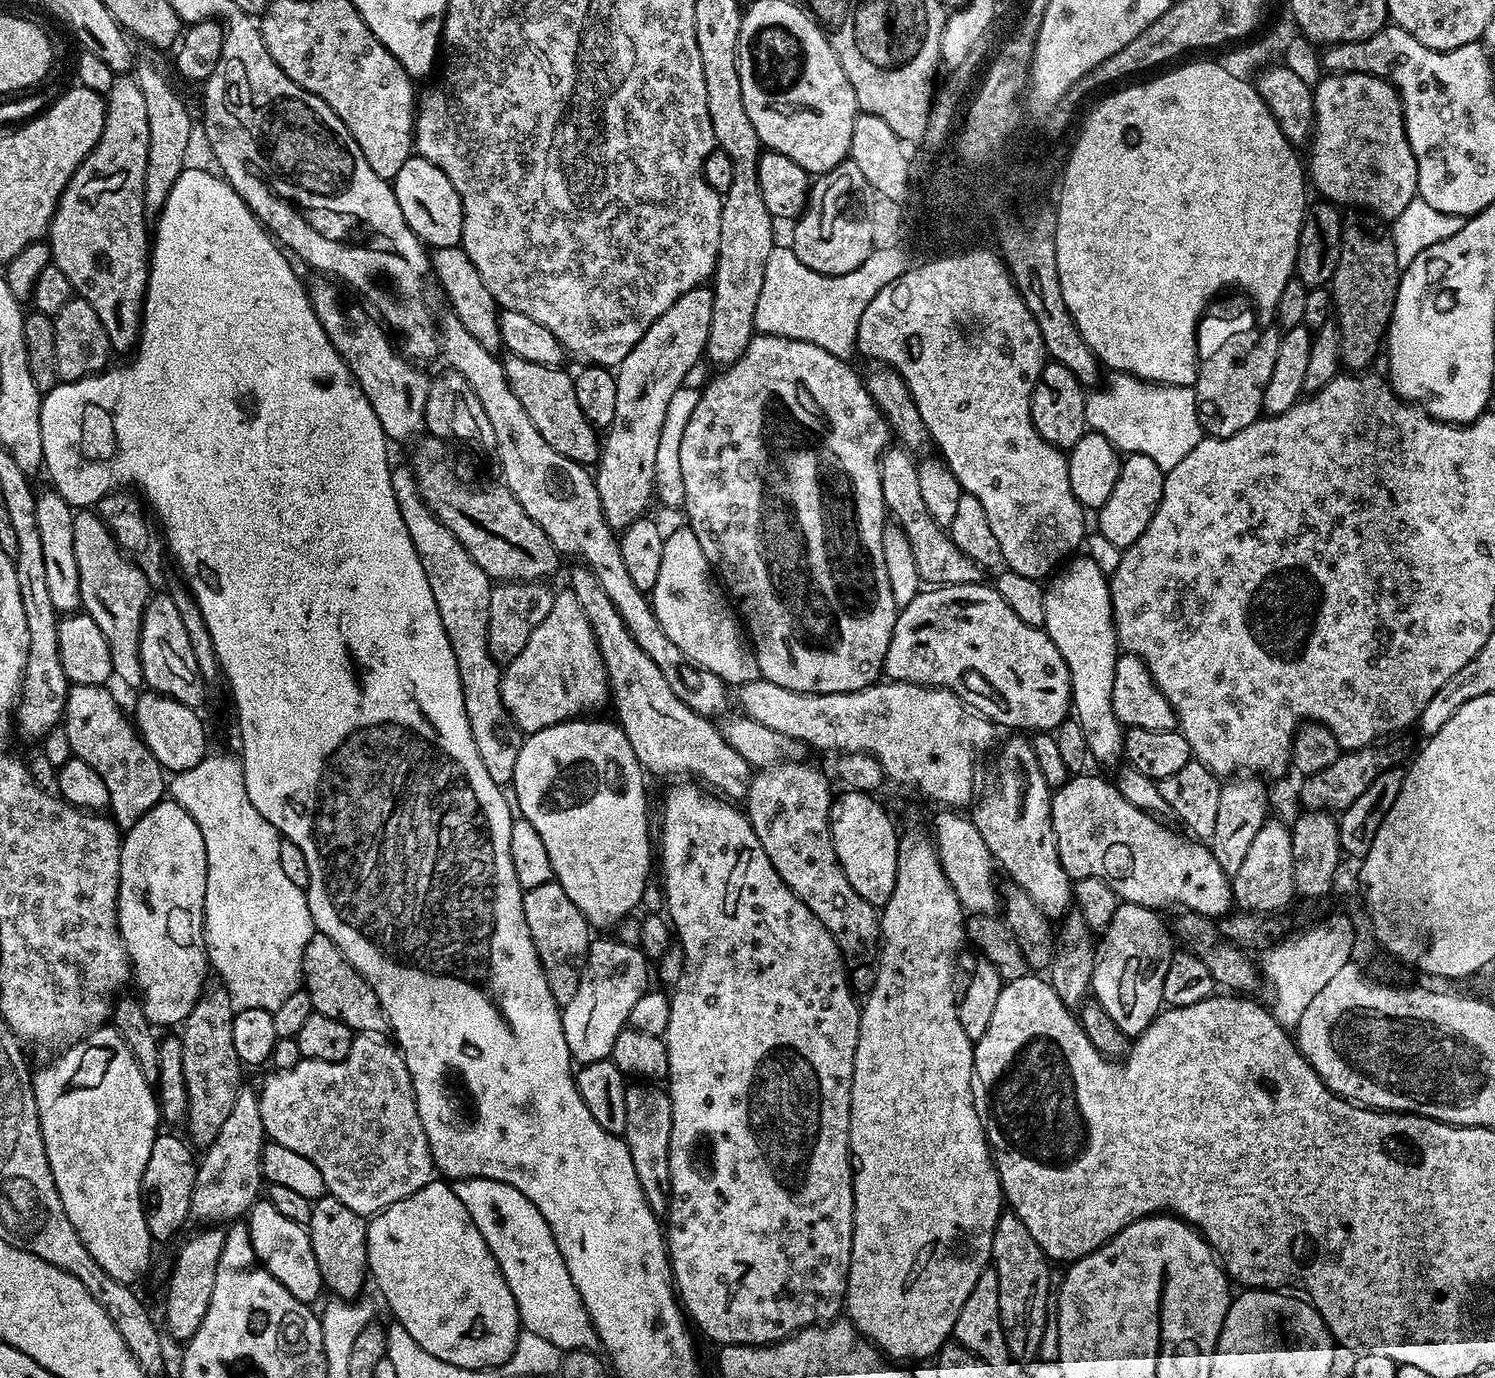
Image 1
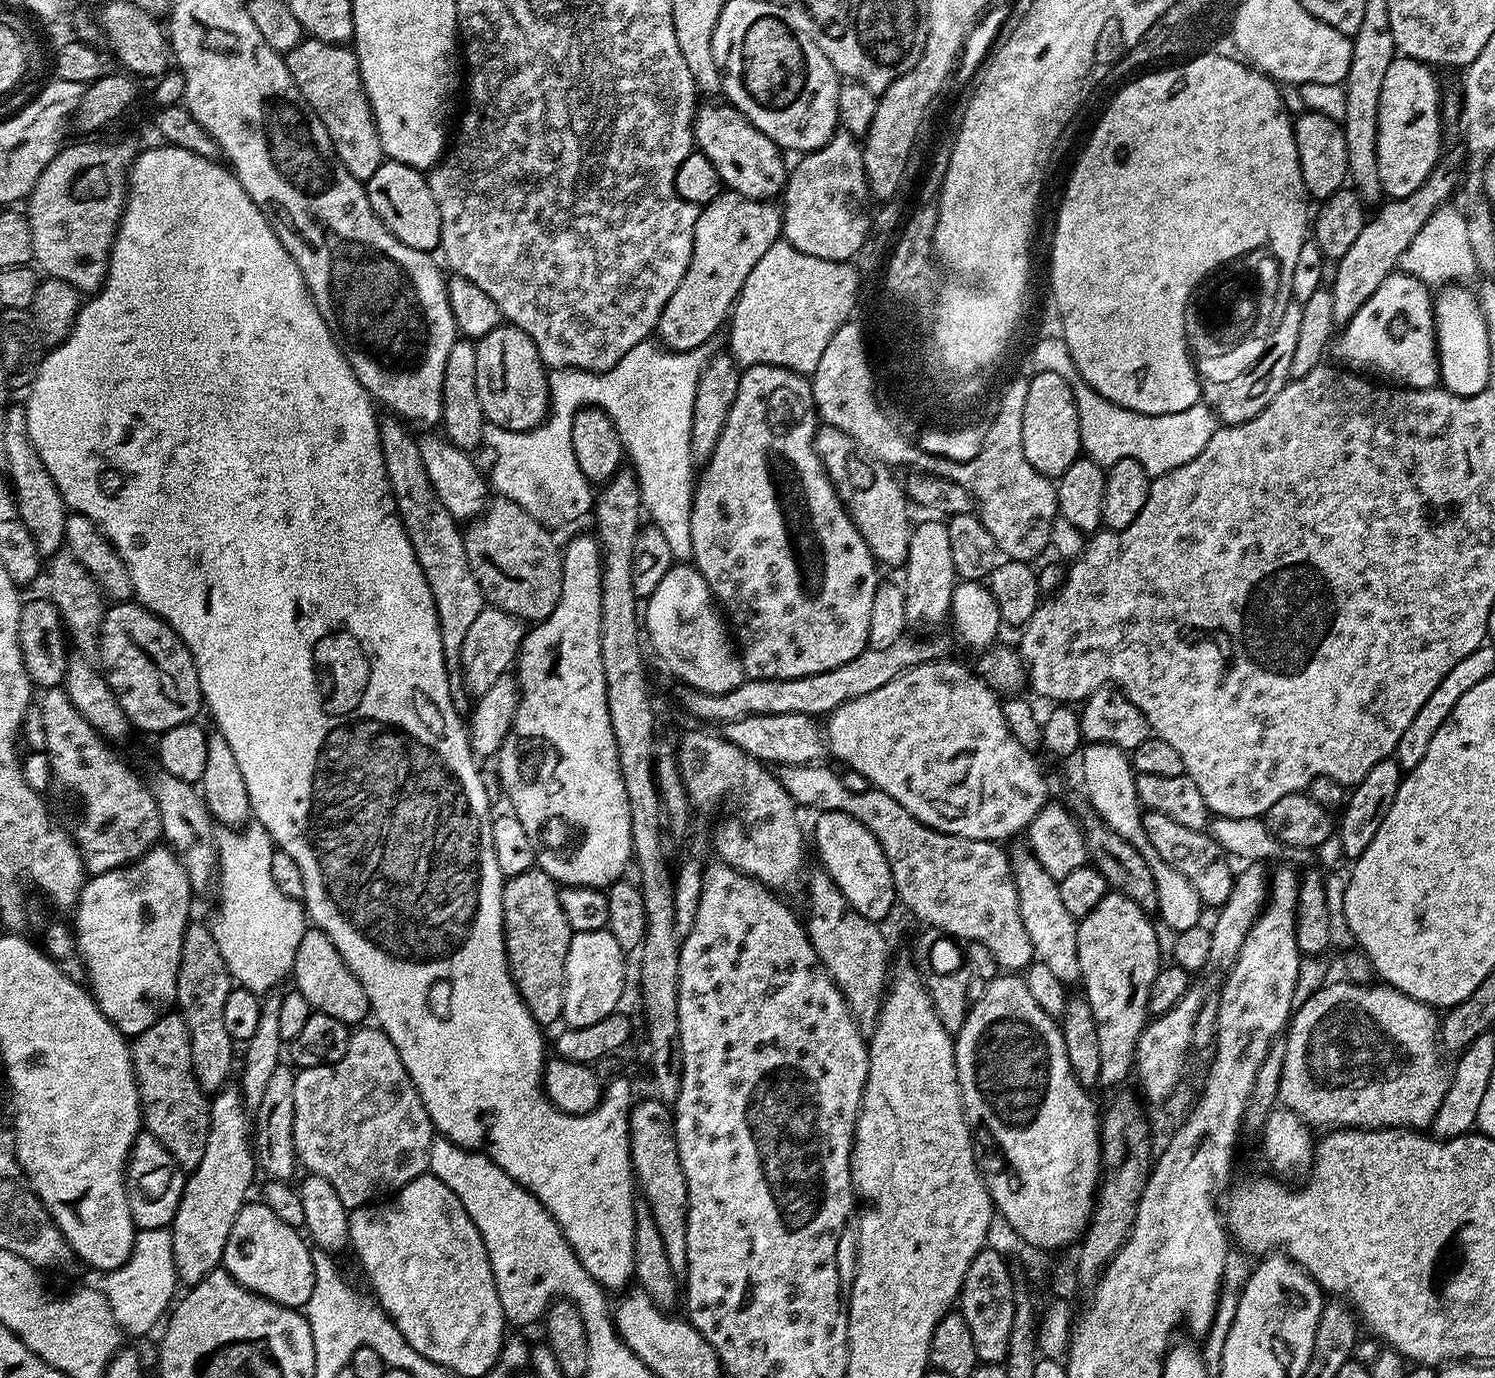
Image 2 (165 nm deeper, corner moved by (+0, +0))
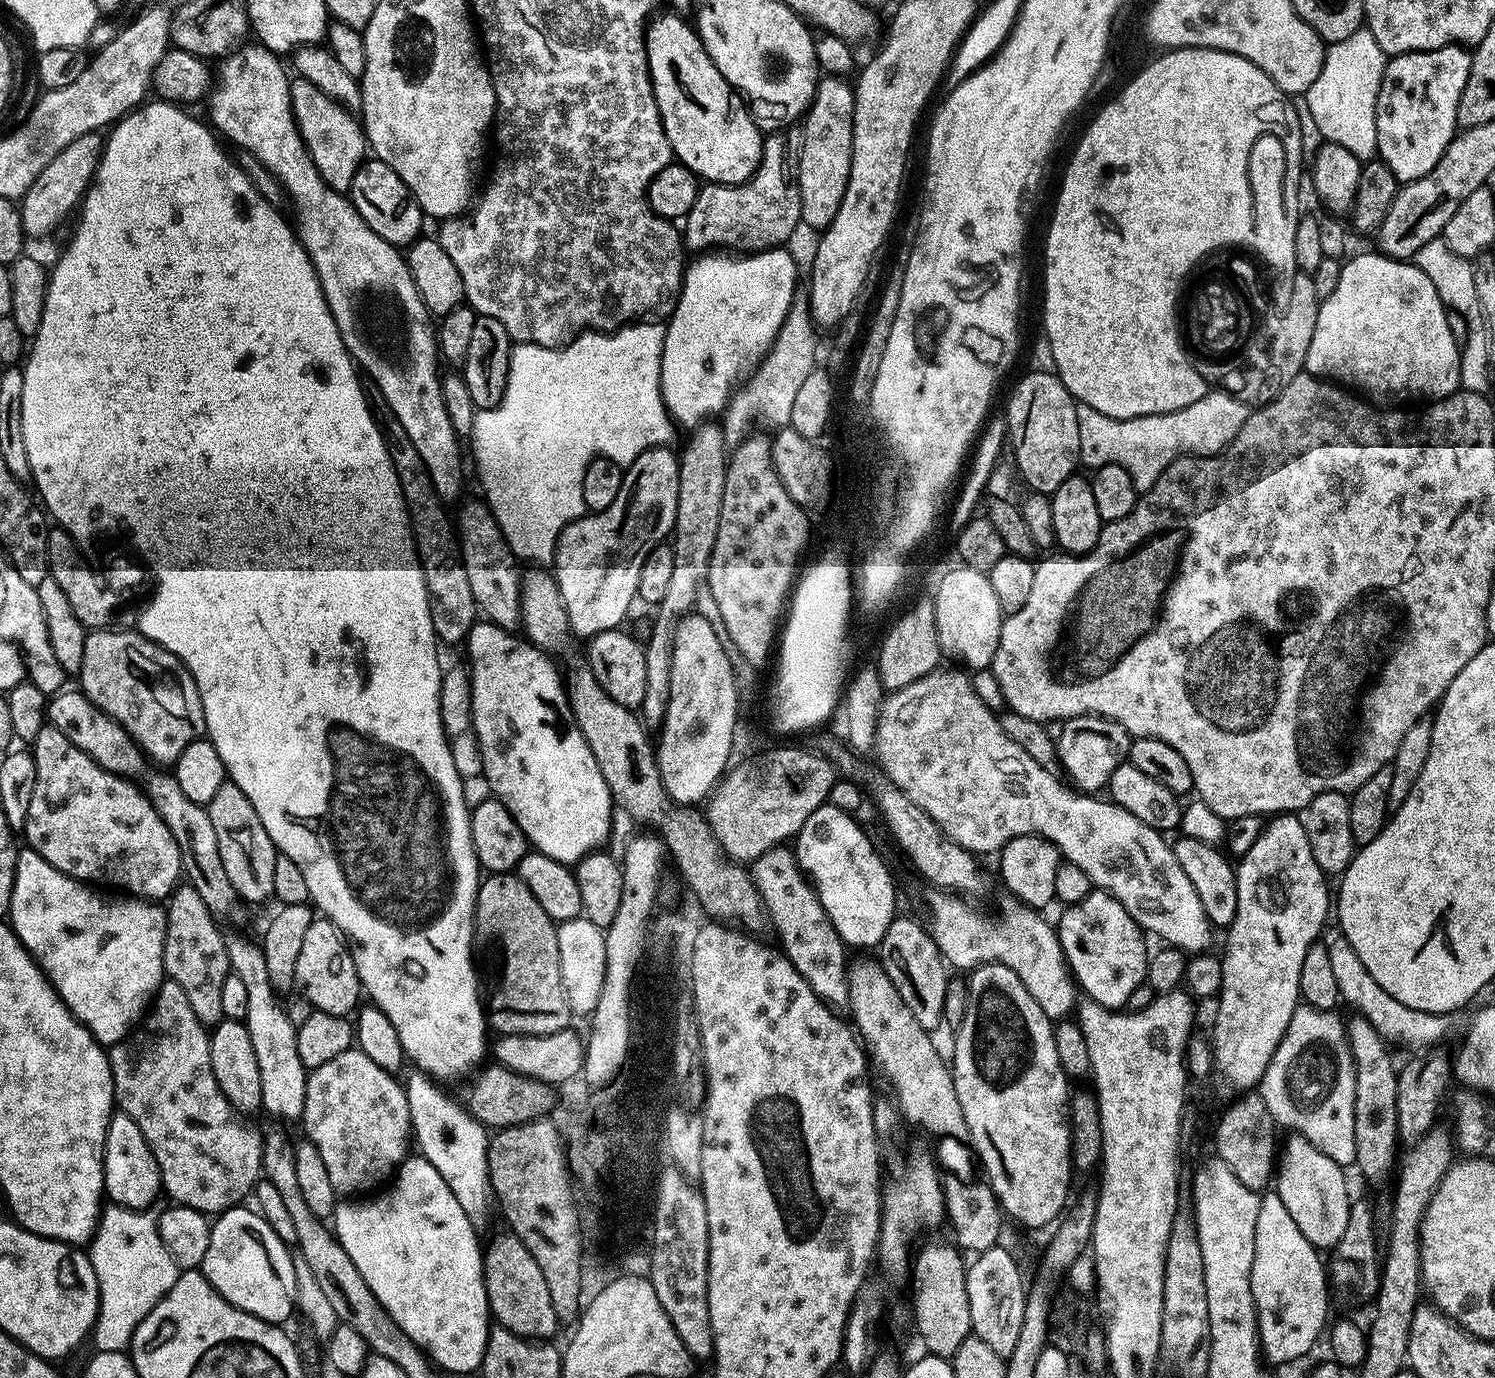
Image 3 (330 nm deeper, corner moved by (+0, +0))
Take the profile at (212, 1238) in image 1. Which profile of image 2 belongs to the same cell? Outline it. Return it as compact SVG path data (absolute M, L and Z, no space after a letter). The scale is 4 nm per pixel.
M225 1086L211 1097L208 1106L208 1137L206 1138L206 1154L202 1154L202 1162L191 1169L184 1182L184 1193L172 1216L170 1231L172 1234L172 1253L177 1281L181 1285L194 1288L202 1284L218 1267L224 1258L226 1242L230 1238L230 1230L234 1226L234 1218L242 1210L246 1202L244 1196L252 1179L258 1176L258 1165L254 1151L254 1124L250 1112L244 1109L246 1099L241 1089L236 1086Z

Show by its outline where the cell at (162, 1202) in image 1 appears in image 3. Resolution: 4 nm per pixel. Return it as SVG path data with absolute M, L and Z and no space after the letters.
M119 1110L113 1111L104 1142L104 1194L113 1205L121 1208L148 1210L153 1207L156 1195L161 1195L160 1171L158 1162L142 1138L142 1130L134 1118Z

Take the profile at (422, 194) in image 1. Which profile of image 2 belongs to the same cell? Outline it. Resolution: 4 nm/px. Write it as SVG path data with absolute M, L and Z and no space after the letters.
M385 159L378 170L366 182L370 206L378 218L382 218L384 225L392 231L394 238L406 242L414 250L422 250L429 254L435 253L440 246L440 215L438 214L438 202L434 202L434 194L428 185L428 177L421 169L411 168L397 160Z

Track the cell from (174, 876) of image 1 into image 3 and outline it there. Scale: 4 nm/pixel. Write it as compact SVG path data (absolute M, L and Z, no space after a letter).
M28 848L18 856L7 915L12 916L12 931L24 949L34 957L44 977L54 986L64 1005L72 1011L72 1016L82 1026L86 1026L86 1030L90 1030L96 1041L111 1046L123 1040L139 1025L153 996L160 989L160 983L166 978L164 931L168 913L156 902L125 898L120 894L113 895L116 897L111 900L100 892L103 891L59 872L46 862L46 858L37 856L35 851Z

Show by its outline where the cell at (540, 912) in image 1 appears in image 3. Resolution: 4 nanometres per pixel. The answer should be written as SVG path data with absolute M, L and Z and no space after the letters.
M498 872L481 879L476 909L472 915L472 943L482 973L482 984L486 989L486 1019L493 1033L541 1036L562 1032L569 1027L568 1019L573 1019L574 1013L566 1002L566 990L562 986L556 924L539 905L526 882L516 874Z

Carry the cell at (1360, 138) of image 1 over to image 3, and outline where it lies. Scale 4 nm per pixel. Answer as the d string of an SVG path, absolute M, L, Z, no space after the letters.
M1451 44L1429 52L1411 52L1393 56L1385 63L1384 77L1376 99L1376 150L1379 159L1394 170L1397 181L1407 182L1428 176L1442 158L1446 146L1458 129L1458 98L1466 90L1466 78L1470 78L1472 53L1467 47Z

